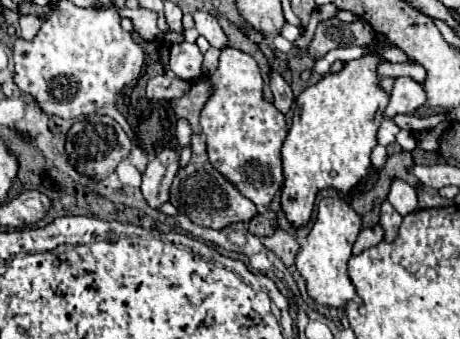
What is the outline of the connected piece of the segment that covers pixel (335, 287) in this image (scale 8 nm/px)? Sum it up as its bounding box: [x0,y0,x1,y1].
[297,198,363,308]

